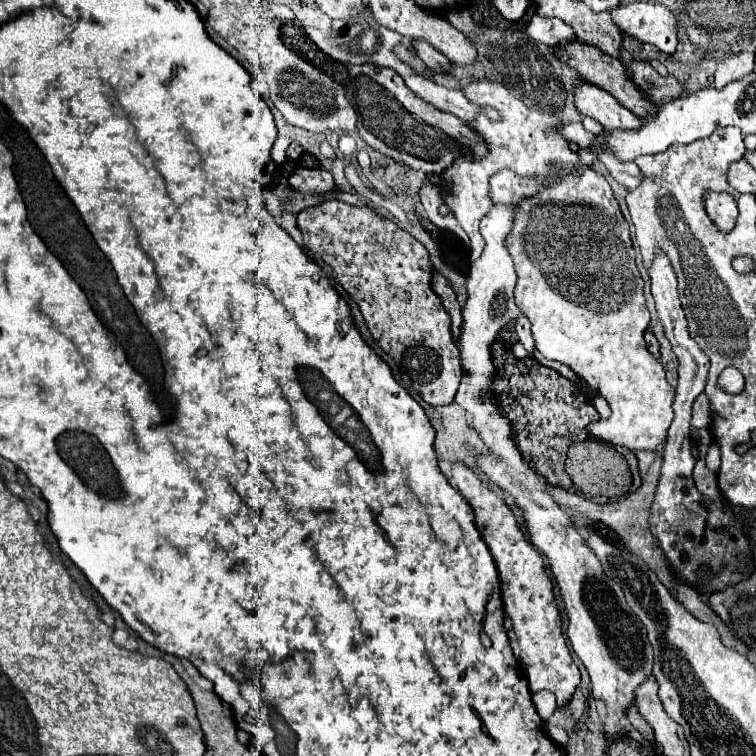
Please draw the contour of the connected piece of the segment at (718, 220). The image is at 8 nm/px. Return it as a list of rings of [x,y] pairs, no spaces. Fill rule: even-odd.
[[[706,191],[704,197],[704,207],[708,211],[708,217],[712,219],[712,223],[716,223],[716,227],[722,233],[732,231],[732,227],[736,225],[736,201],[734,195],[730,193],[714,193],[714,191]]]

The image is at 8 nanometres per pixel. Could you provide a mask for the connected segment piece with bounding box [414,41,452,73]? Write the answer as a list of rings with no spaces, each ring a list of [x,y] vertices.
[[[414,41],[414,49],[418,53],[418,57],[434,71],[434,73],[448,73],[452,69],[452,65],[448,63],[448,59],[436,51],[432,45],[428,45],[426,41]]]

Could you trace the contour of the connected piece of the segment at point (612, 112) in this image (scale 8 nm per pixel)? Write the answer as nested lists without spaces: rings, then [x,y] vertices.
[[[590,83],[576,87],[576,107],[582,115],[602,123],[604,131],[634,131],[642,123],[642,119],[622,107],[608,91]]]

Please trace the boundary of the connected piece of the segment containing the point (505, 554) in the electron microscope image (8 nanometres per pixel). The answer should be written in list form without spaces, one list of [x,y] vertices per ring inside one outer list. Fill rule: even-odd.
[[[452,463],[450,483],[472,507],[476,517],[476,529],[484,537],[484,543],[488,545],[494,557],[500,577],[502,605],[506,615],[512,619],[512,629],[520,647],[520,663],[526,671],[530,691],[548,689],[556,695],[558,707],[566,705],[576,687],[580,685],[580,671],[572,661],[566,641],[562,637],[562,619],[558,615],[552,581],[544,571],[544,561],[540,553],[524,539],[506,503],[494,491],[490,491],[490,487],[484,485],[484,481],[472,469],[464,467],[462,463]]]

